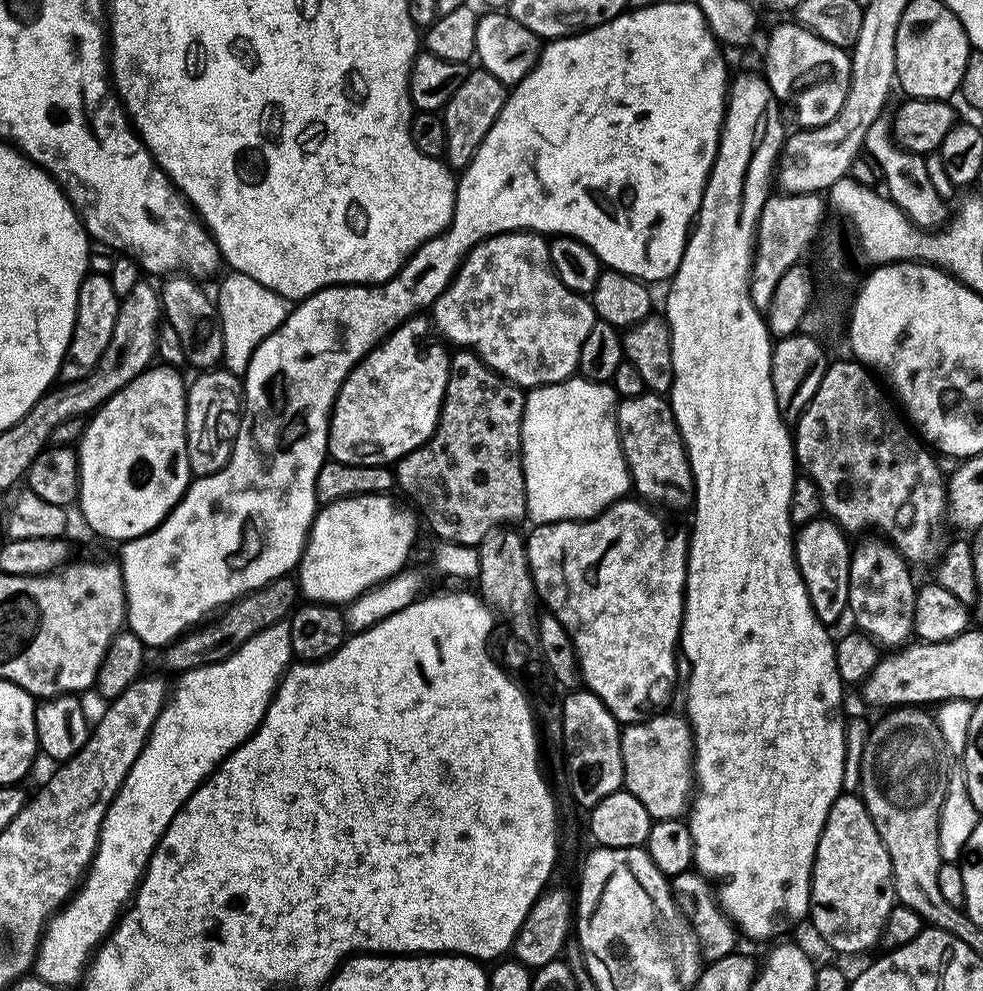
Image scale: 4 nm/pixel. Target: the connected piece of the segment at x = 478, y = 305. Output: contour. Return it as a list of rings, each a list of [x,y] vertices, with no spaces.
[[[507,232],[478,242],[460,263],[450,286],[432,304],[430,320],[449,345],[476,352],[486,366],[525,390],[569,379],[579,369],[582,342],[597,322],[591,299],[567,288],[552,269],[548,240],[538,232]]]

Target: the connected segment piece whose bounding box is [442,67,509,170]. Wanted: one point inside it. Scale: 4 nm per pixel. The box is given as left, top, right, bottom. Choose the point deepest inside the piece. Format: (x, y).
(468, 116)

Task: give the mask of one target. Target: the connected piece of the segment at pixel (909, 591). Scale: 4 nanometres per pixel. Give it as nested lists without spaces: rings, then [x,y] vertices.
[[[864,540],[852,548],[848,612],[856,619],[855,627],[871,636],[877,645],[895,650],[913,635],[912,619],[916,601],[917,581],[912,581],[913,569],[907,560],[887,540]]]

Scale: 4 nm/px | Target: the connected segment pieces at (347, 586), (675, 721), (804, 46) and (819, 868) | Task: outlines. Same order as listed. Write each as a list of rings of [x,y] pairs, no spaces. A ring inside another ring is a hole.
[[[362,494],[330,502],[317,511],[298,565],[300,594],[305,601],[348,606],[375,584],[409,567],[418,516],[407,503],[399,504],[394,497]]]
[[[657,714],[649,720],[637,724],[623,725],[620,733],[622,742],[622,766],[624,767],[624,788],[642,806],[646,806],[646,814],[650,814],[653,821],[678,820],[689,811],[690,797],[694,792],[694,749],[692,746],[692,725],[680,714]]]
[[[780,24],[768,36],[762,75],[781,105],[792,107],[800,128],[826,126],[842,110],[850,90],[852,58],[845,49],[822,42],[801,24]]]
[[[842,794],[830,806],[830,814],[826,814],[826,826],[822,826],[822,834],[818,838],[818,846],[816,847],[816,857],[814,858],[814,866],[812,867],[812,903],[810,905],[810,921],[816,927],[816,932],[833,948],[836,952],[845,952],[846,955],[852,956],[855,952],[868,952],[875,944],[881,943],[884,935],[884,927],[890,918],[890,910],[896,907],[898,901],[896,899],[896,887],[892,881],[892,863],[890,862],[890,854],[886,850],[886,846],[882,842],[882,838],[878,838],[878,830],[874,830],[874,822],[870,818],[870,814],[866,810],[864,801],[859,795]]]

